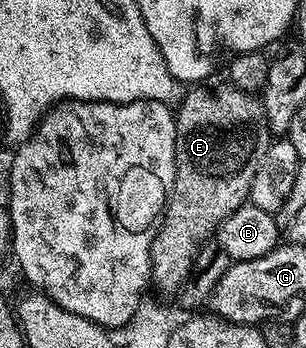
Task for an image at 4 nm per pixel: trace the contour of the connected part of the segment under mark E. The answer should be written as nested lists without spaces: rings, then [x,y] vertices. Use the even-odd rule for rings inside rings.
[[[225,81],[214,87],[205,86],[209,85],[190,86],[175,111],[175,177],[151,245],[149,270],[152,286],[157,286],[165,295],[176,296],[180,292],[193,271],[193,261],[201,248],[214,238],[217,228],[235,213],[235,209],[245,206],[255,169],[259,169],[259,161],[263,161],[263,153],[267,153],[271,142],[265,106],[256,94],[241,91]]]

